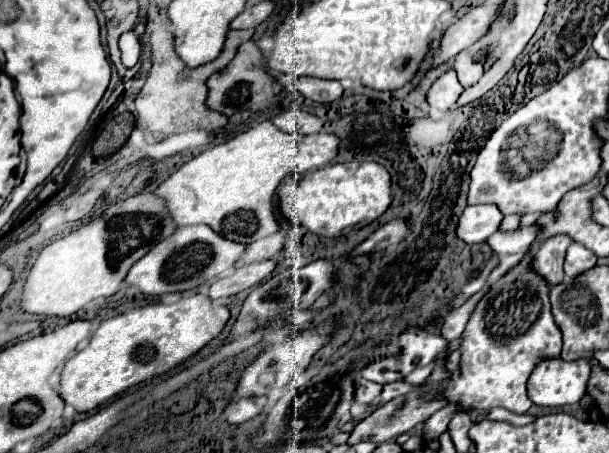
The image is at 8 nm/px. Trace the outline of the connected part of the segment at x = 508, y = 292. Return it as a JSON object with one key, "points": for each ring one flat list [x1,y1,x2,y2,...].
{"points":[[529,258,523,260,517,268,513,268,507,276,503,276,497,284,491,286,491,290,477,304,463,336,465,336,465,342,459,350,461,352,459,376,453,376,451,382,443,390,429,392,429,396,443,394,449,402,459,402,463,410,501,406,511,412,525,414,531,408,531,400,527,396,527,380,531,372,541,360,561,356,561,332,553,324,549,288,545,288,545,284,541,284,541,280,537,280,537,276,529,272]]}

